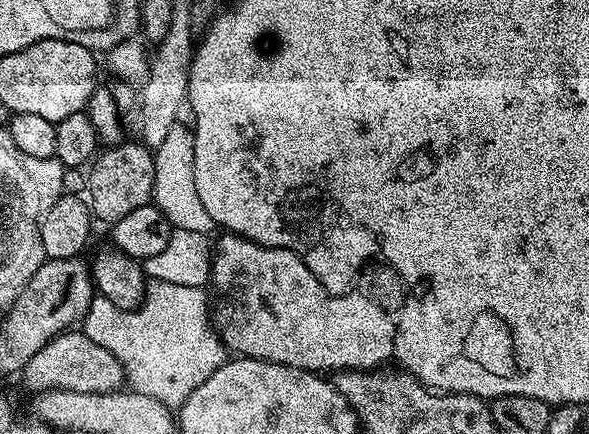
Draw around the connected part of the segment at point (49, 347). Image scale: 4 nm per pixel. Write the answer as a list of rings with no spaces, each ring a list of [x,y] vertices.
[[[68,330],[51,339],[24,366],[21,377],[32,392],[65,390],[80,394],[116,393],[124,387],[127,380],[119,360],[81,330]]]

